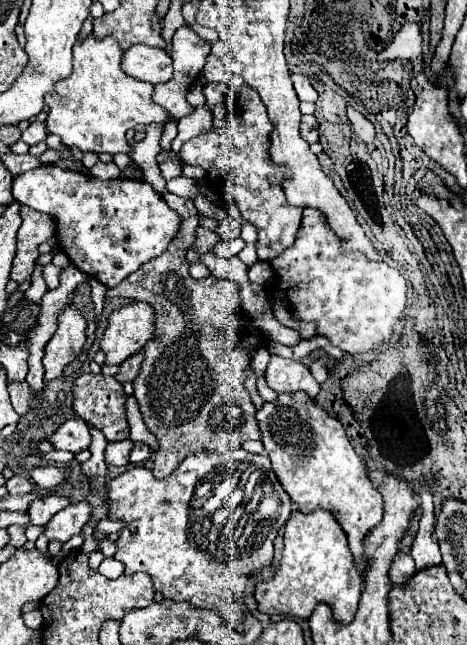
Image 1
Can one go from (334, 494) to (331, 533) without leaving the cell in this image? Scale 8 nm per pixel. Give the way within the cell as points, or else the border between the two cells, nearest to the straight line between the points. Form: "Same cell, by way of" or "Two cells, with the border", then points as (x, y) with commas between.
Two cells, with the border (295, 510), (301, 511), (303, 514), (308, 514), (318, 509), (330, 512), (347, 535), (355, 564), (360, 573), (364, 575)

